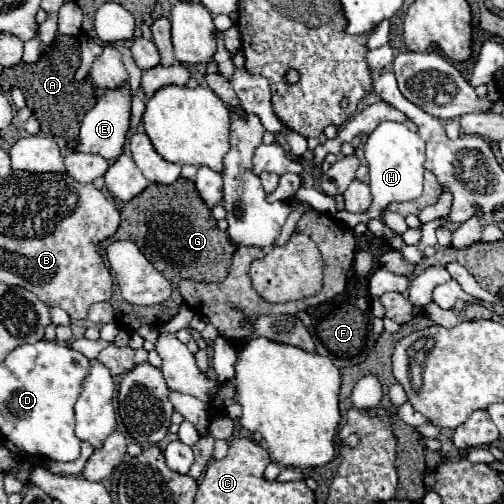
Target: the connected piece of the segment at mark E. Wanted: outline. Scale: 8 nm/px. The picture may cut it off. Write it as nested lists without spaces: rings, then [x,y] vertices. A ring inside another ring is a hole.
[[[122,86],[118,90],[106,90],[104,96],[96,102],[96,106],[84,116],[78,138],[74,146],[68,148],[68,152],[94,152],[94,154],[98,152],[108,162],[116,160],[122,154],[126,132],[130,128],[130,100],[132,96],[130,96],[128,86]]]

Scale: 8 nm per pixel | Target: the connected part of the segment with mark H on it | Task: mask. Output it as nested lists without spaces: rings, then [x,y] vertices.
[[[380,122],[380,126],[366,138],[364,152],[370,168],[370,188],[372,188],[372,204],[368,210],[358,214],[338,212],[336,220],[344,222],[348,228],[354,228],[358,222],[368,224],[372,218],[380,218],[382,210],[390,202],[416,200],[422,194],[422,178],[424,178],[424,161],[426,146],[424,140],[412,132],[406,124],[400,122]]]

